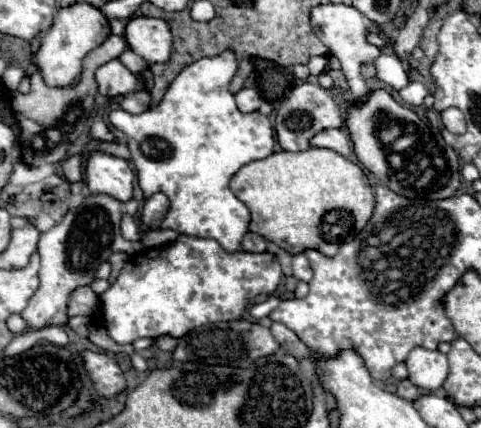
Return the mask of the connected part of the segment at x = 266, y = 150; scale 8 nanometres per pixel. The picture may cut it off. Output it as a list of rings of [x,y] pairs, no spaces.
[[[225,51],[215,57],[203,57],[191,65],[187,65],[175,81],[169,85],[165,97],[159,105],[133,115],[127,111],[111,111],[109,121],[113,127],[127,135],[127,145],[131,151],[131,161],[137,169],[139,187],[145,197],[153,193],[165,193],[171,201],[171,207],[161,223],[161,229],[175,229],[177,233],[185,233],[191,237],[211,237],[219,241],[219,245],[227,253],[239,251],[239,243],[247,233],[251,213],[249,209],[231,193],[229,179],[249,161],[265,159],[273,153],[273,129],[265,115],[259,111],[241,113],[235,105],[233,95],[229,93],[229,83],[237,71],[237,59],[233,51]]]

